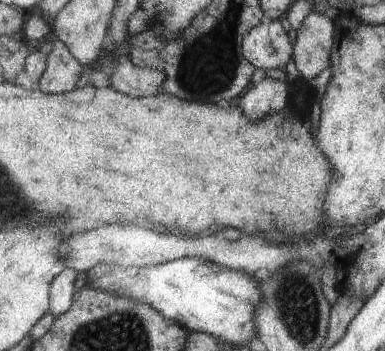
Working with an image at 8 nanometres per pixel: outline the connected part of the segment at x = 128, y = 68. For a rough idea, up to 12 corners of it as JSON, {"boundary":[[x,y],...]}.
{"boundary":[[114,54],[110,87],[129,96],[162,93],[165,74]]}

